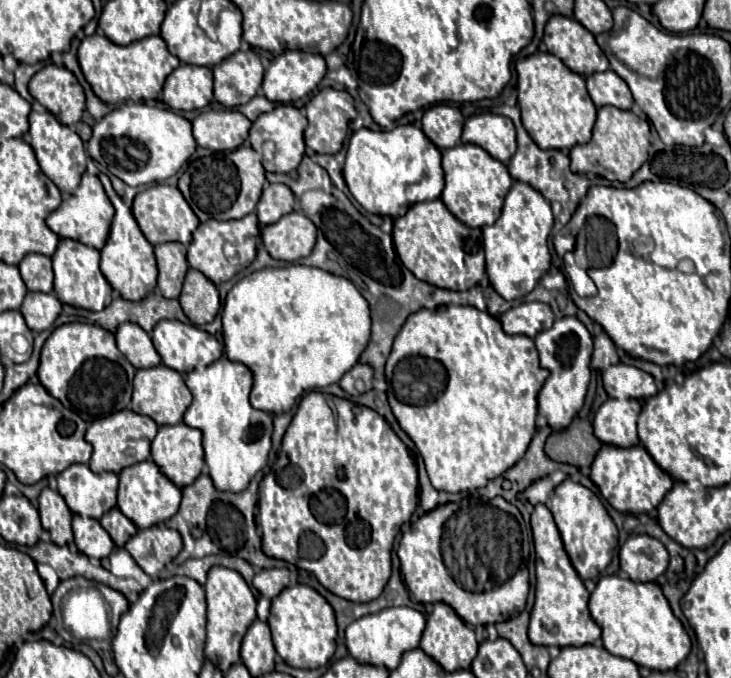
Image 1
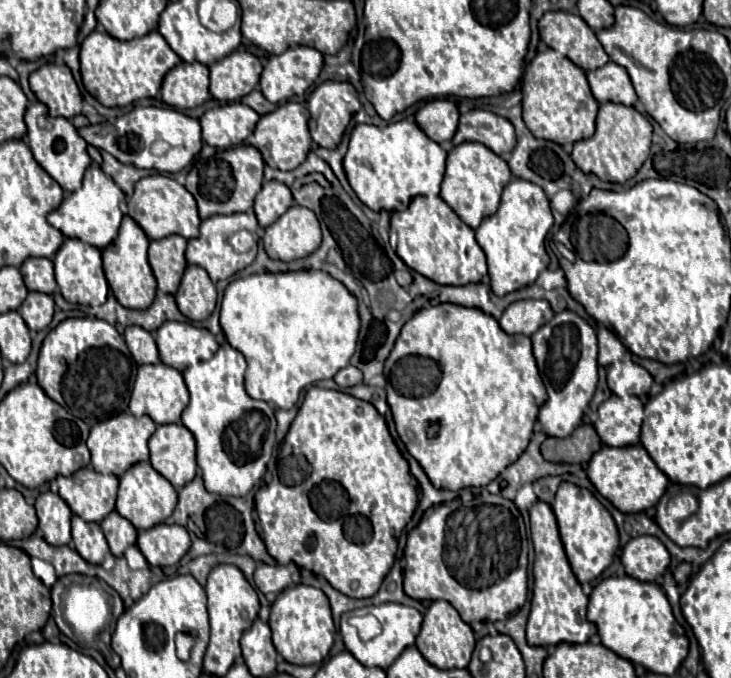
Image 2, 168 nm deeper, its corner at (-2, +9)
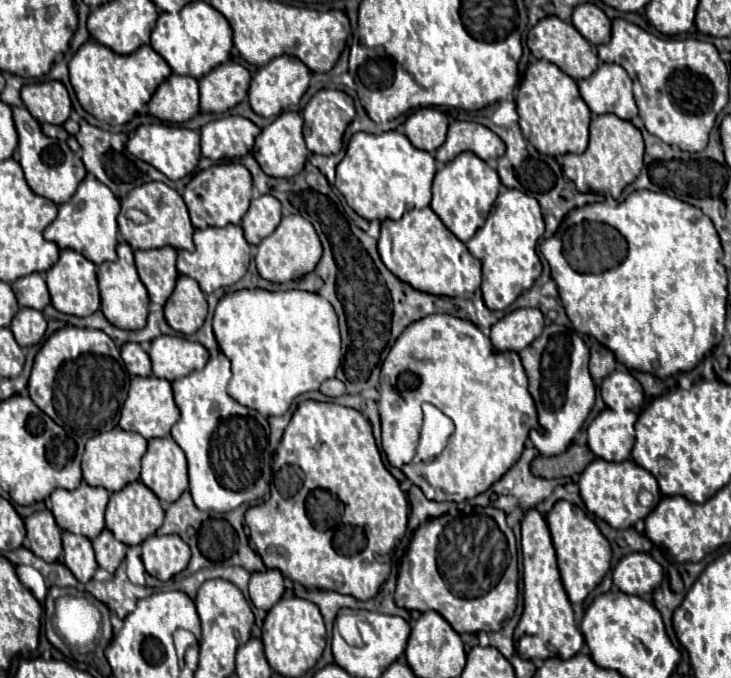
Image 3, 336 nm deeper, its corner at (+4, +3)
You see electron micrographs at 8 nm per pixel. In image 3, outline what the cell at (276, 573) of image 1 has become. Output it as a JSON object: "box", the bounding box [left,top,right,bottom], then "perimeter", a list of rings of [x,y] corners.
{"box":[250,570,284,610],"perimeter":[[[280,570],[254,572],[250,576],[250,600],[256,608],[270,610],[284,594],[284,578]]]}

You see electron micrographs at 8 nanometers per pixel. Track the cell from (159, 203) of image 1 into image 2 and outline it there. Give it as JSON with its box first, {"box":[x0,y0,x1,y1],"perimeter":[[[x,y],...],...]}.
{"box":[128,174,200,240],"perimeter":[[[162,174],[146,176],[134,184],[134,194],[128,200],[128,216],[144,230],[148,240],[160,240],[170,234],[180,234],[186,240],[198,236],[200,216],[198,216],[194,196],[184,186],[180,186],[174,178]]]}

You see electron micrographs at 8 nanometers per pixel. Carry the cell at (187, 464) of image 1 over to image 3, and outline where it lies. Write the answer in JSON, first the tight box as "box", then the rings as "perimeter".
{"box":[140,438,188,504],"perimeter":[[[172,438],[148,440],[148,450],[142,456],[140,480],[160,498],[162,504],[178,500],[188,488],[186,456],[182,448]]]}

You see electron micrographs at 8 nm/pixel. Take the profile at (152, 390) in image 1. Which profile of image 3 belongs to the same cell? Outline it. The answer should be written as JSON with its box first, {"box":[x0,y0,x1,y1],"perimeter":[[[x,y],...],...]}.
{"box":[120,376,180,438],"perimeter":[[[134,376],[130,380],[130,392],[128,398],[124,402],[122,414],[120,414],[120,428],[122,430],[130,430],[130,432],[138,432],[144,438],[162,438],[170,434],[170,428],[174,426],[174,422],[180,418],[180,410],[174,402],[174,394],[170,388],[168,380],[156,378],[156,376]]]}

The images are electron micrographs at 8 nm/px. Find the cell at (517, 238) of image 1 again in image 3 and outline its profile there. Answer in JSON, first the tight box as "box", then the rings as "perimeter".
{"box":[466,188,544,310],"perimeter":[[[504,188],[498,194],[486,224],[472,236],[470,242],[466,242],[470,254],[482,262],[482,296],[488,308],[504,310],[542,274],[542,264],[536,254],[542,234],[544,220],[538,200],[522,190]]]}

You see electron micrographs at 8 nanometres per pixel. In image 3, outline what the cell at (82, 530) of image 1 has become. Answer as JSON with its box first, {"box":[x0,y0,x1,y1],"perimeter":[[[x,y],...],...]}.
{"box":[62,530,98,582],"perimeter":[[[62,530],[62,546],[64,546],[64,564],[80,582],[88,582],[98,568],[92,542],[86,536]]]}

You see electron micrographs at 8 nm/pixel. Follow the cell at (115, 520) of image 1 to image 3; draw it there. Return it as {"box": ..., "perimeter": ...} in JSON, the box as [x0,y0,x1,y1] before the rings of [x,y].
{"box":[92,528,128,574],"perimeter":[[[104,528],[100,532],[100,536],[96,540],[92,540],[92,546],[94,546],[94,552],[96,552],[98,566],[108,570],[110,574],[120,566],[120,562],[124,560],[126,548],[128,548],[126,544],[118,542],[108,528]]]}

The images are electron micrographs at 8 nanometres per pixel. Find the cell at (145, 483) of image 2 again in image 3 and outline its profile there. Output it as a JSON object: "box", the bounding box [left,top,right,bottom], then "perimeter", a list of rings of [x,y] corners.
{"box":[106,480,164,546],"perimeter":[[[136,480],[126,484],[122,490],[112,492],[108,508],[106,508],[106,528],[124,544],[132,546],[132,544],[140,544],[144,542],[148,536],[152,536],[164,520],[164,508],[158,500],[158,496],[144,486],[144,482]]]}

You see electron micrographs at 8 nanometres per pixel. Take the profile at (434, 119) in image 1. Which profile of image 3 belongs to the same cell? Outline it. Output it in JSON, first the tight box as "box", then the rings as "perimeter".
{"box":[404,108,448,152],"perimeter":[[[420,108],[408,116],[404,122],[404,134],[408,140],[426,152],[436,152],[448,132],[448,118],[436,108]]]}

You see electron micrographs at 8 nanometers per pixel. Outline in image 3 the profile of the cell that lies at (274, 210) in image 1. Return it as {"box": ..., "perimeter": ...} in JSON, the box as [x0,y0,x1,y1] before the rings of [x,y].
{"box":[242,194,282,246],"perimeter":[[[272,194],[256,196],[242,218],[242,230],[246,240],[254,246],[260,244],[260,240],[264,240],[268,234],[274,232],[276,224],[280,224],[280,218],[282,218],[282,206],[278,198],[274,198]]]}

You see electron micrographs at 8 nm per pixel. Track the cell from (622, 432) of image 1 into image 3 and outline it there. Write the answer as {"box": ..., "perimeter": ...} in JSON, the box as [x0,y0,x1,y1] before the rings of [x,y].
{"box":[588,408,634,462],"perimeter":[[[604,408],[588,426],[588,446],[590,450],[604,460],[620,462],[628,460],[634,446],[634,428],[626,426],[622,418]]]}

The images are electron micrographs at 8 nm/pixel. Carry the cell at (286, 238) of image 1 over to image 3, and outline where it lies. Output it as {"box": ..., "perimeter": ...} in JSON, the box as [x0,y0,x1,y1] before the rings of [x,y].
{"box":[256,214,322,282],"perimeter":[[[292,214],[284,216],[278,228],[258,244],[256,266],[262,278],[270,282],[288,282],[294,278],[294,274],[310,272],[318,264],[320,256],[322,256],[322,246],[314,226],[300,214]]]}

